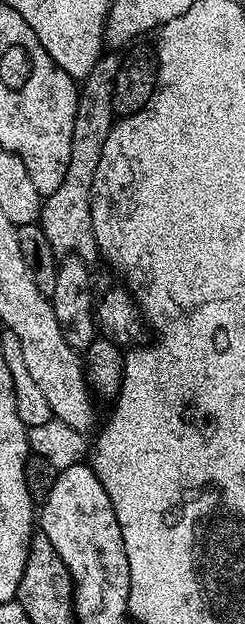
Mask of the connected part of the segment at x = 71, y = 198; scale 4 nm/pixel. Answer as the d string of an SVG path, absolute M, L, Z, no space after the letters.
M105 52L94 68L82 80L78 90L78 108L74 116L74 136L70 140L70 164L66 164L66 177L54 192L43 199L38 219L50 248L58 256L75 256L92 264L97 261L98 247L92 227L92 185L98 160L102 160L102 147L114 125L112 101L116 99L116 77L120 71L121 55Z

